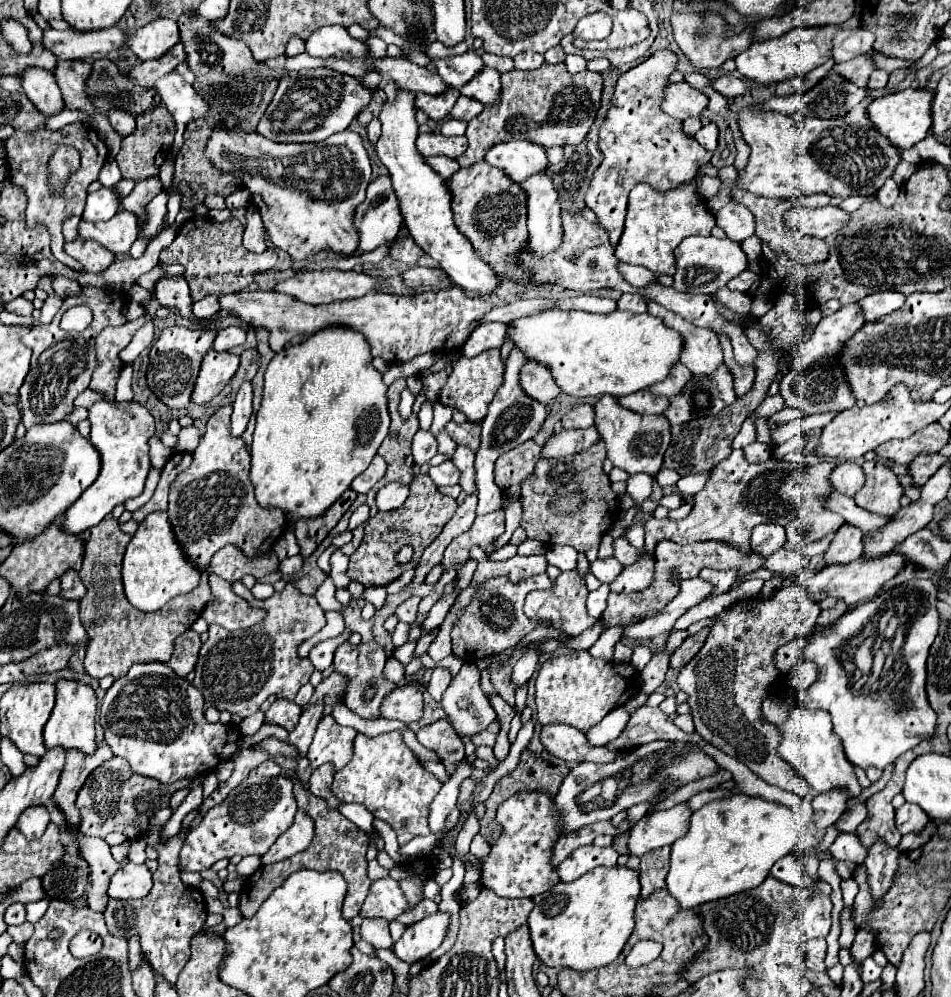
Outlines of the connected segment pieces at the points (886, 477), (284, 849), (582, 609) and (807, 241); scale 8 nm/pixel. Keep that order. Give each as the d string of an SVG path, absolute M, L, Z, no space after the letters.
M868 460L862 464L862 468L866 482L854 496L856 504L876 514L894 516L900 508L900 498L904 494L898 476L892 472L890 466L878 460Z
M298 810L294 824L262 856L262 864L274 864L274 862L280 862L284 858L290 858L290 856L306 850L306 846L312 842L312 836L314 836L312 818L306 812Z
M576 570L570 572L562 572L556 580L554 580L554 588L552 590L538 590L538 592L530 592L526 596L526 604L524 604L524 612L528 618L546 618L552 620L552 626L566 632L568 636L580 636L584 630L594 626L594 618L586 612L586 598L588 598L588 588L586 582L582 580L580 574L576 574Z
M736 188L732 192L732 200L738 204L744 204L756 218L756 236L762 238L772 252L784 252L789 259L796 261L802 265L812 265L824 262L828 258L828 246L824 242L824 238L812 238L812 236L804 236L796 230L788 230L786 222L782 222L786 210L792 210L796 206L796 198L786 198L786 200L778 200L778 198L766 198L766 196L758 196L758 194L750 194L748 190Z

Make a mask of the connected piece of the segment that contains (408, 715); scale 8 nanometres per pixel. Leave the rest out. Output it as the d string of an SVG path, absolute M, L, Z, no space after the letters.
M404 684L396 686L390 694L386 694L386 700L382 700L382 718L402 720L404 724L410 724L414 720L420 720L422 716L422 694L416 686Z

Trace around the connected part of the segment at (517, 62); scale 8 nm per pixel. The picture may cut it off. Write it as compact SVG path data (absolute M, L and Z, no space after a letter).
M524 52L524 54L518 54L514 58L514 66L518 70L534 70L538 66L542 66L544 62L544 56L542 54L534 54L534 52Z

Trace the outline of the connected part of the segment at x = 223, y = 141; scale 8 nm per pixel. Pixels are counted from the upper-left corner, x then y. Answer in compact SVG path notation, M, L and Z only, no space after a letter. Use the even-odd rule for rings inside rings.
M216 126L208 138L208 148L204 154L212 166L218 166L218 170L230 172L242 178L244 186L252 192L254 204L260 208L264 228L268 230L268 240L276 248L282 248L284 252L288 252L292 260L312 258L318 250L324 250L324 248L330 248L334 252L354 254L358 246L358 234L352 224L352 214L354 214L354 208L366 198L366 186L370 184L370 174L372 174L370 158L358 132L344 130L316 144L314 142L282 144L282 142L262 138L262 134L258 132ZM250 158L262 162L262 168L258 168L254 174L246 172L244 168L244 162Z

